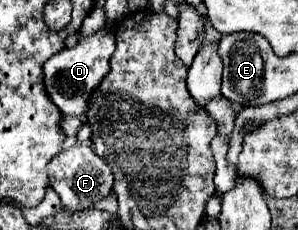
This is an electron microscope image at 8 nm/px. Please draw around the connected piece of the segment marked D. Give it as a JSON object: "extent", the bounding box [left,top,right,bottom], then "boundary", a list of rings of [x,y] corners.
{"extent":[43,26,115,116],"boundary":[[[105,26],[97,34],[81,38],[77,46],[65,48],[57,54],[53,54],[45,64],[43,64],[43,82],[45,90],[51,98],[51,102],[63,112],[71,116],[81,116],[87,106],[87,98],[91,90],[101,82],[101,78],[109,72],[109,58],[115,50],[113,42],[113,28]]]}

